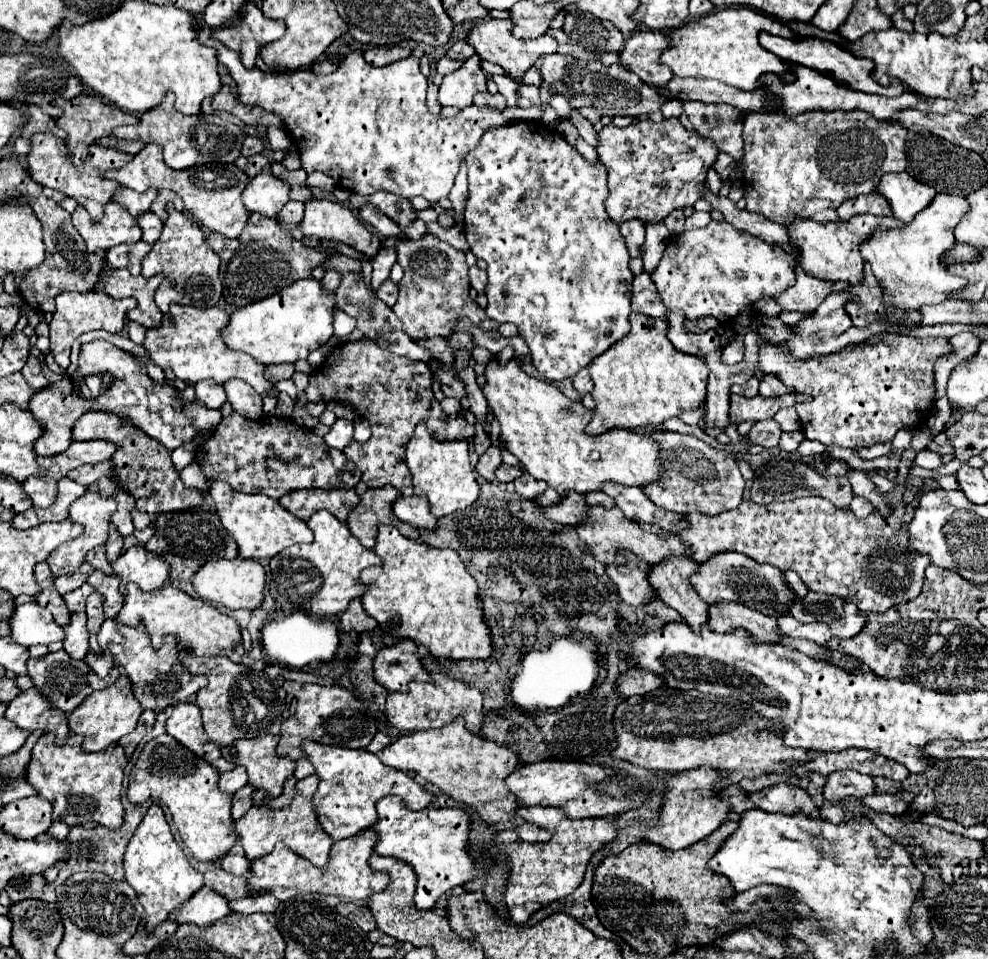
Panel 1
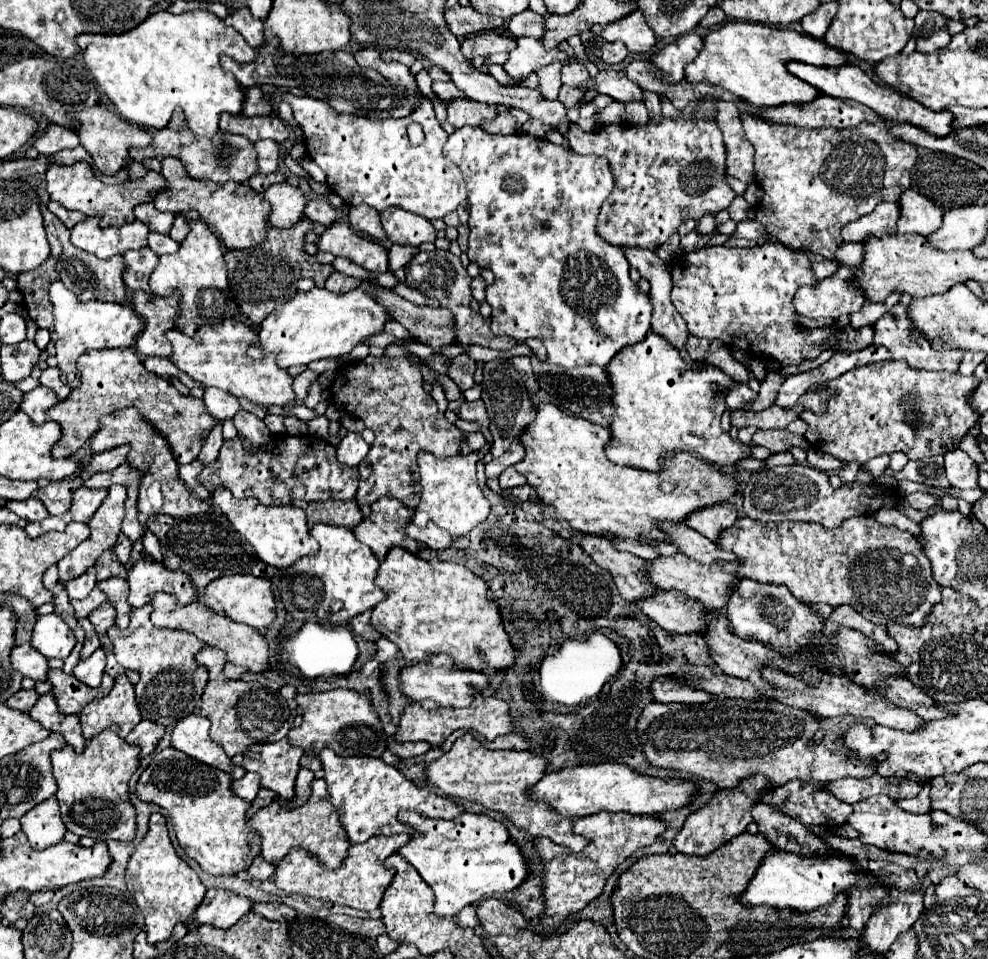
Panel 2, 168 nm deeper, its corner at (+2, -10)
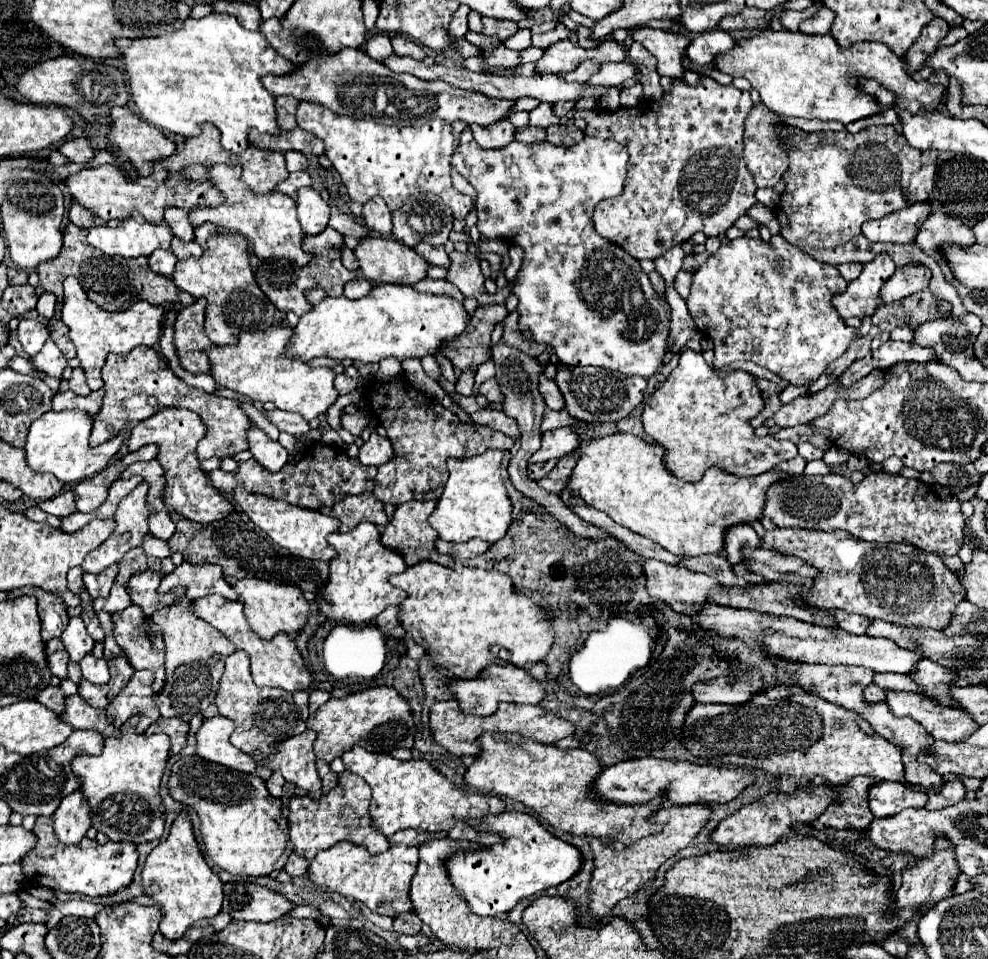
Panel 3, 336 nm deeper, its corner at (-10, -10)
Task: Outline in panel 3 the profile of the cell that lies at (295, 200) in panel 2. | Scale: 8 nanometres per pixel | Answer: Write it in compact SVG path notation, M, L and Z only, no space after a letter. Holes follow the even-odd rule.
M302 188L298 192L298 220L302 224L304 234L312 236L322 232L330 220L330 206L322 200L322 196L314 188Z

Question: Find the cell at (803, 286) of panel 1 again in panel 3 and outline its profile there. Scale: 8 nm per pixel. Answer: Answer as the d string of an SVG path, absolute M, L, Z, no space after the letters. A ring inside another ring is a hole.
M886 252L878 254L872 262L864 264L862 274L852 280L844 294L834 296L832 304L838 308L838 314L846 318L864 318L872 316L880 302L880 288L894 274L896 264L890 260Z

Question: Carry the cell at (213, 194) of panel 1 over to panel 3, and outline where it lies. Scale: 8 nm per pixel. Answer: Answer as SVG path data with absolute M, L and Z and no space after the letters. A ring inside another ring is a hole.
M226 164L210 166L210 180L226 196L226 202L218 208L192 210L190 224L202 226L204 222L212 222L220 228L228 228L232 232L238 232L246 240L250 240L254 254L262 260L286 258L290 262L296 262L298 266L310 264L310 258L314 258L314 256L302 250L302 242L304 242L306 234L302 232L300 222L296 218L296 200L282 194L282 192L256 194L240 180L240 174L242 174L240 166L226 166Z

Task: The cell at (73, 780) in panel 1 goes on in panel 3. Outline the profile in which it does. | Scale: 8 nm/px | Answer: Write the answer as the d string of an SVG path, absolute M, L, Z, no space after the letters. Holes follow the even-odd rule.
M124 734L120 738L106 738L98 756L76 756L72 760L72 770L82 780L80 790L90 802L92 826L114 842L126 840L142 844L160 838L166 820L160 782L168 758L170 738L166 734ZM88 772L92 772L92 776L84 776Z

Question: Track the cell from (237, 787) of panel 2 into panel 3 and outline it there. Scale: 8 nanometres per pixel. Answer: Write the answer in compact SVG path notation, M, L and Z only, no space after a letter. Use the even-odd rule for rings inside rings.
M274 772L268 780L266 780L266 786L270 790L270 794L274 798L280 798L282 796L282 786L284 786L284 776L280 772Z

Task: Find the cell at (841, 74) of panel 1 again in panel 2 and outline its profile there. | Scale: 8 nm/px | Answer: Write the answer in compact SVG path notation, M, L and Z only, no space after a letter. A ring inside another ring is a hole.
M788 62L788 72L798 76L800 80L812 84L820 92L824 92L826 96L856 100L856 102L872 108L876 114L884 116L886 120L892 120L892 122L912 122L912 124L916 124L920 128L926 128L930 134L936 134L936 136L944 136L944 134L948 134L952 130L952 118L954 118L952 112L948 112L948 110L934 112L934 110L922 106L920 102L916 102L912 98L902 96L900 92L896 92L890 86L876 84L858 66L842 64L842 66L822 66L822 68L816 68L816 66L810 66L810 64L804 64L804 62Z

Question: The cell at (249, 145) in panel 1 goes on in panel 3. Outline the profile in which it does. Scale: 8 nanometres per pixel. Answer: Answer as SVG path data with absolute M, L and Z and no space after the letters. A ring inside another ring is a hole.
M286 152L286 166L288 166L290 172L306 170L308 168L308 158L304 154L298 154L298 152Z

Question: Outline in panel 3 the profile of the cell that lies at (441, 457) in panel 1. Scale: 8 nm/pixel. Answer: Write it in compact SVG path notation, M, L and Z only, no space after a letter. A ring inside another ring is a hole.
M490 450L468 460L448 460L450 478L444 486L442 498L438 500L438 508L428 520L438 530L442 540L466 542L480 538L492 544L506 536L512 522L512 502L500 476L502 458L502 450Z

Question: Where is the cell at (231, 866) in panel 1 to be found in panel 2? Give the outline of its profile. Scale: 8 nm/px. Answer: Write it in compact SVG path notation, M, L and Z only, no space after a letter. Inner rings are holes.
M260 856L254 858L254 862L246 868L246 874L252 878L252 880L268 880L274 872L274 866L268 864L266 860L262 860Z

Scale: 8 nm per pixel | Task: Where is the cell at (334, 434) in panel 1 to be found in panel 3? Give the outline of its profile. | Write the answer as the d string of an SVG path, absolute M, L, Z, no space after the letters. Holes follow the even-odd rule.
M372 432L370 440L362 444L358 460L364 466L382 466L394 456L392 442L388 438L382 438L378 432Z

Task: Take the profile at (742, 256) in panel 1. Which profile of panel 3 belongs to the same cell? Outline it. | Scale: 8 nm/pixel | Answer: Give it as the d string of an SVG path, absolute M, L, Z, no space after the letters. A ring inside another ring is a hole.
M778 234L778 236L772 236L768 242L764 242L764 240L760 240L760 238L742 236L742 238L736 238L736 240L728 242L728 244L722 244L720 250L718 250L714 256L710 256L710 258L694 272L694 282L692 282L690 296L688 296L686 304L688 304L690 316L692 316L692 320L696 322L698 330L700 330L702 334L706 334L706 336L714 342L714 368L716 368L716 370L722 368L722 366L728 366L728 364L732 364L732 362L736 362L736 360L752 360L752 362L756 362L758 366L768 368L770 372L774 372L776 376L780 376L780 378L786 380L788 384L792 384L792 386L804 386L804 384L814 382L814 380L826 370L828 362L836 360L842 352L846 352L846 348L848 348L848 346L854 342L854 338L856 338L856 328L846 326L846 324L842 322L842 318L838 316L838 312L834 310L832 302L830 302L836 294L842 294L842 292L846 290L846 286L848 286L848 282L840 276L840 272L838 272L836 266L820 264L820 262L814 260L812 256L806 256L800 248L794 248L792 244L788 244L780 234Z

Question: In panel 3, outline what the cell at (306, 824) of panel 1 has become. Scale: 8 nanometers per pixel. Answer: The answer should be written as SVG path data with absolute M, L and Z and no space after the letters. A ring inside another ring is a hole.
M342 772L334 790L322 794L322 798L314 800L310 796L290 798L290 840L294 844L294 852L312 860L320 850L332 848L334 844L348 840L352 844L362 844L370 848L372 854L380 854L388 850L388 836L378 832L370 824L370 786L354 776L352 772Z

